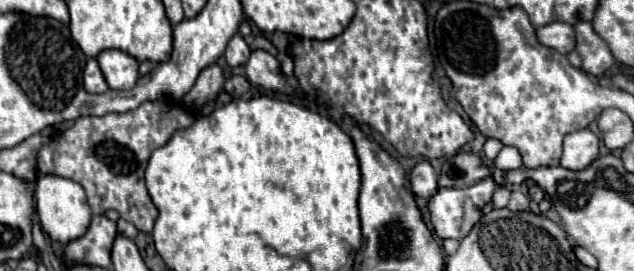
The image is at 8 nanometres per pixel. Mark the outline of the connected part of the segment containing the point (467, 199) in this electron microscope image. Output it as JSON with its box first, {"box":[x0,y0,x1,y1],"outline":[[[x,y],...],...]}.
{"box":[427,175,495,239],"outline":[[[491,175],[467,189],[439,187],[427,203],[435,233],[441,239],[463,239],[479,221],[481,209],[491,201],[493,189],[495,181]]]}

